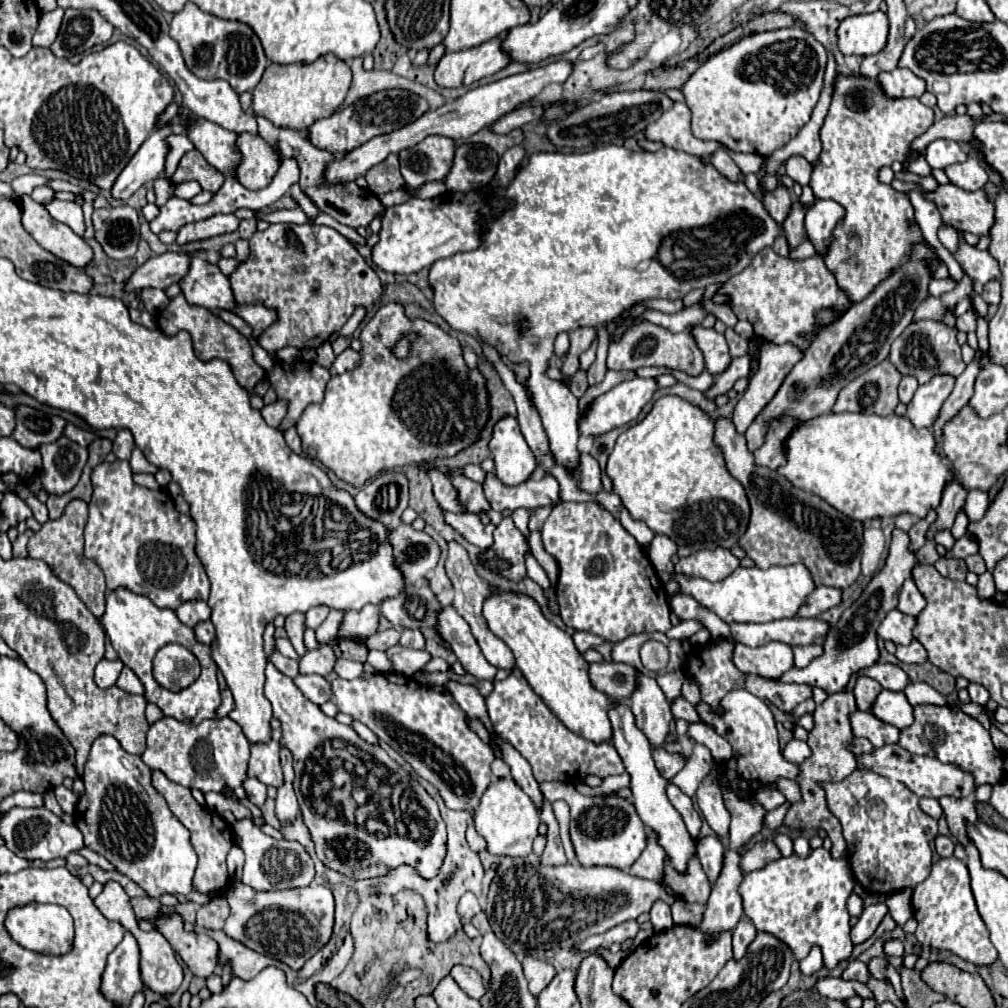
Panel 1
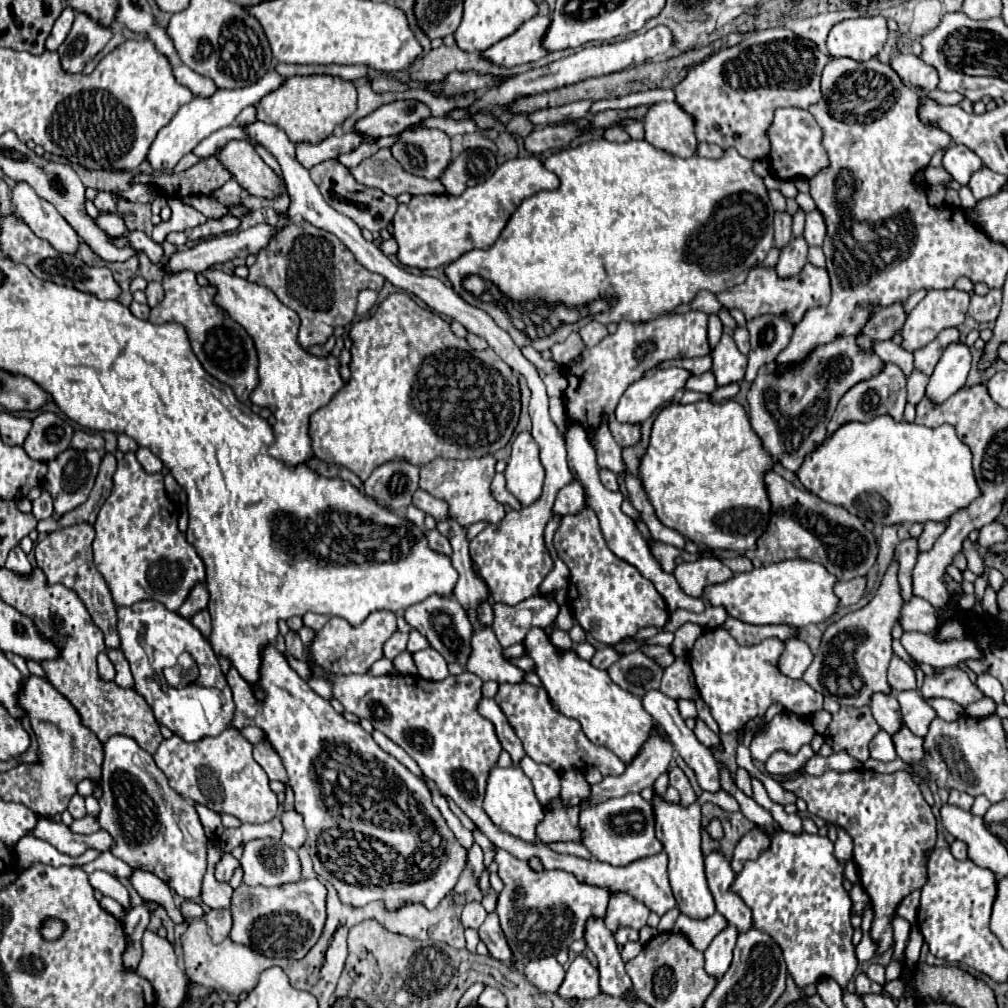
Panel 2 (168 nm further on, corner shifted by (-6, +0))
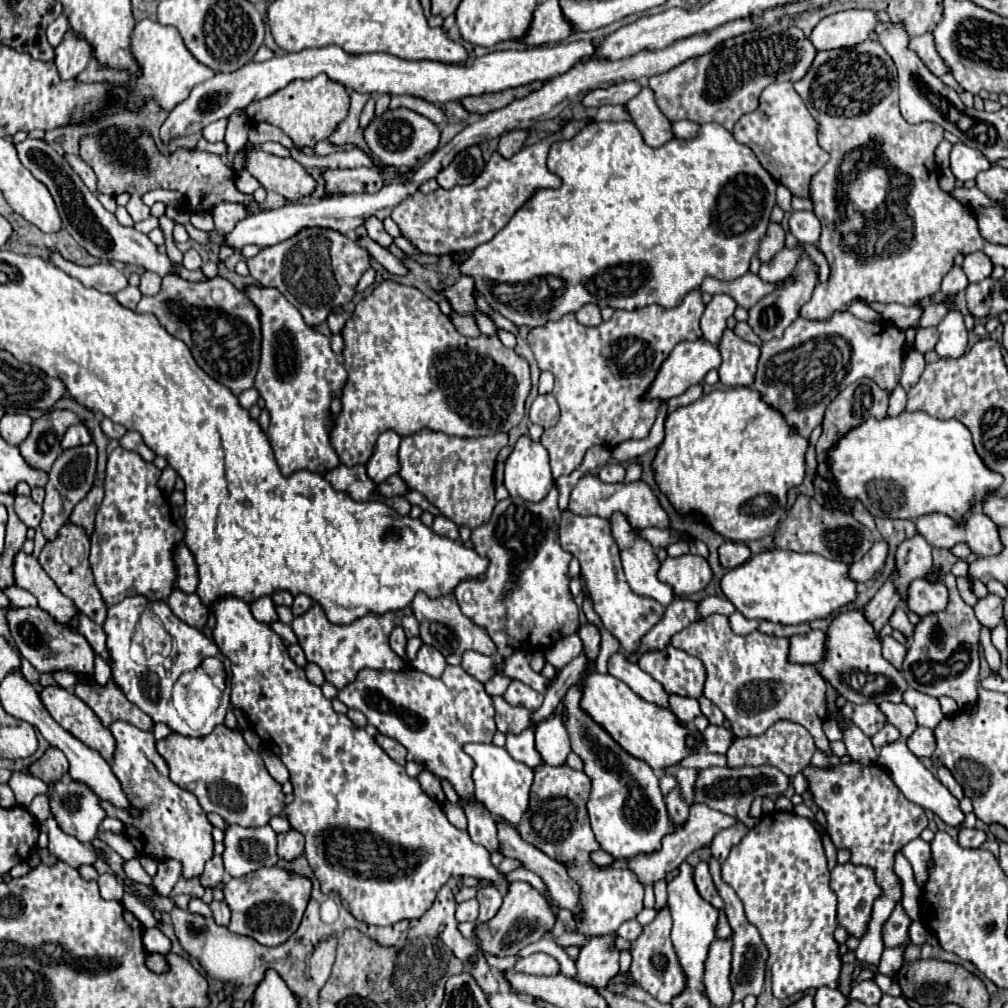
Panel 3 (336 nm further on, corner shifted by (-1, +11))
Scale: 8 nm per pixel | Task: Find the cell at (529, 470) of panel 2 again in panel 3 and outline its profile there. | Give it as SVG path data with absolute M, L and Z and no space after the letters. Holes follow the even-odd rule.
M527 435L519 437L505 463L505 487L509 495L537 503L547 497L553 485L547 449Z

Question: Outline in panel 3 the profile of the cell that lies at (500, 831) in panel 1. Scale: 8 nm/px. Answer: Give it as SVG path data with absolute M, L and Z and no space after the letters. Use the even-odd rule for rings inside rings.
M467 743L463 751L473 757L473 783L475 783L475 799L481 801L493 815L501 815L509 823L517 825L529 803L529 787L533 783L533 771L521 761L513 761L505 747L497 747L493 743Z

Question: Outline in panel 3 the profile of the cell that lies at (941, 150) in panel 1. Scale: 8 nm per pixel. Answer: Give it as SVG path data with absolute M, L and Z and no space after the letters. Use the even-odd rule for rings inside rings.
M963 143L953 145L951 151L951 171L959 181L969 181L975 179L977 173L989 169L991 163L985 159L985 155L979 149L967 147Z

